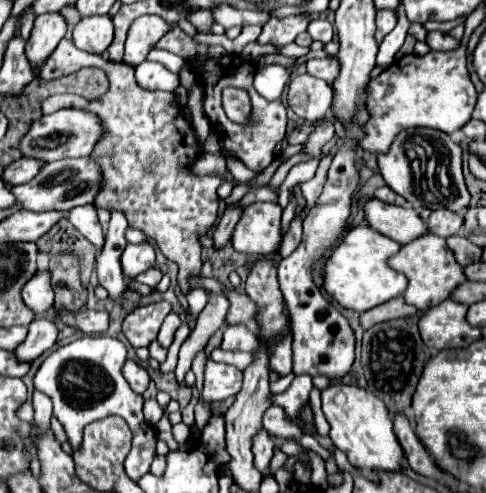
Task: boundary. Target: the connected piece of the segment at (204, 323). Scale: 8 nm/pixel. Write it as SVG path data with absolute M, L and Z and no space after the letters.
M208 292L208 304L198 314L198 320L196 320L196 326L194 326L192 334L186 338L186 342L180 348L178 366L174 370L178 382L184 382L184 374L190 370L190 366L192 366L192 362L196 358L196 352L206 346L208 338L226 320L226 310L228 310L228 300L222 294Z

